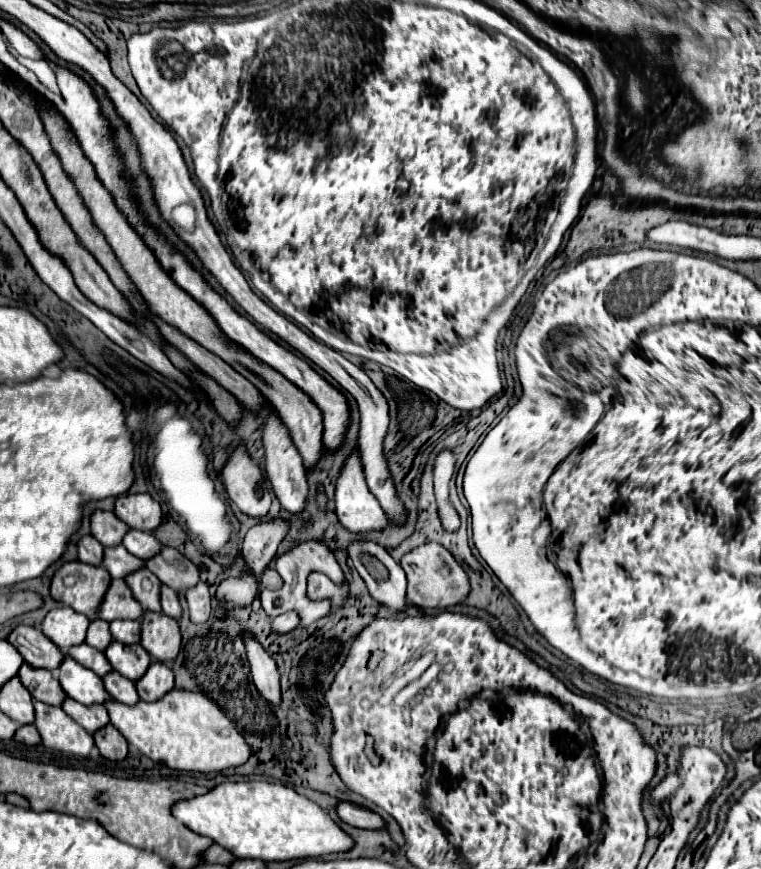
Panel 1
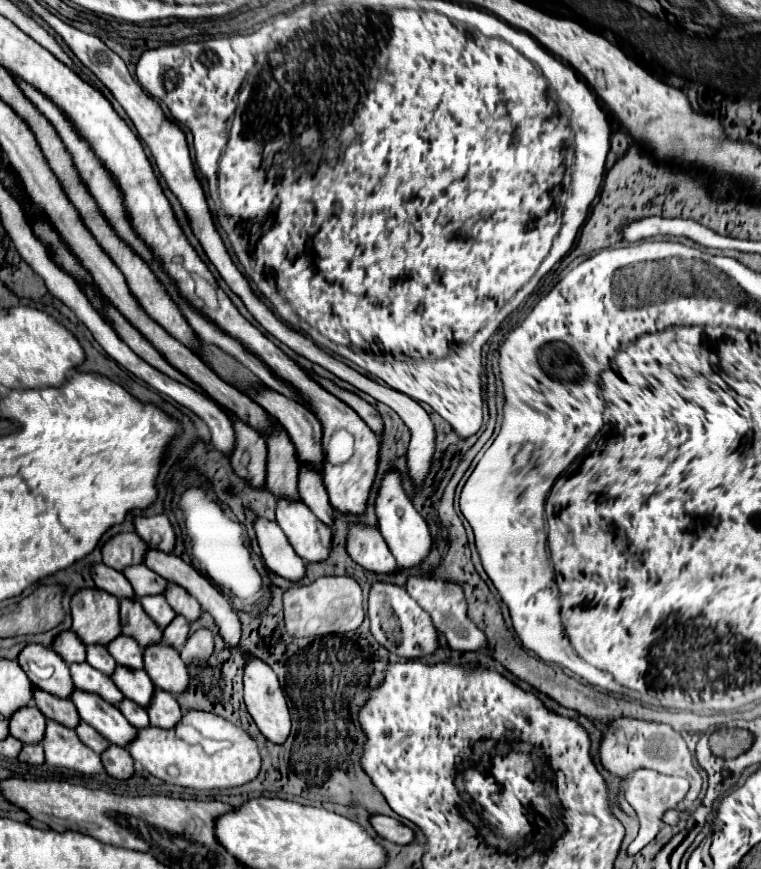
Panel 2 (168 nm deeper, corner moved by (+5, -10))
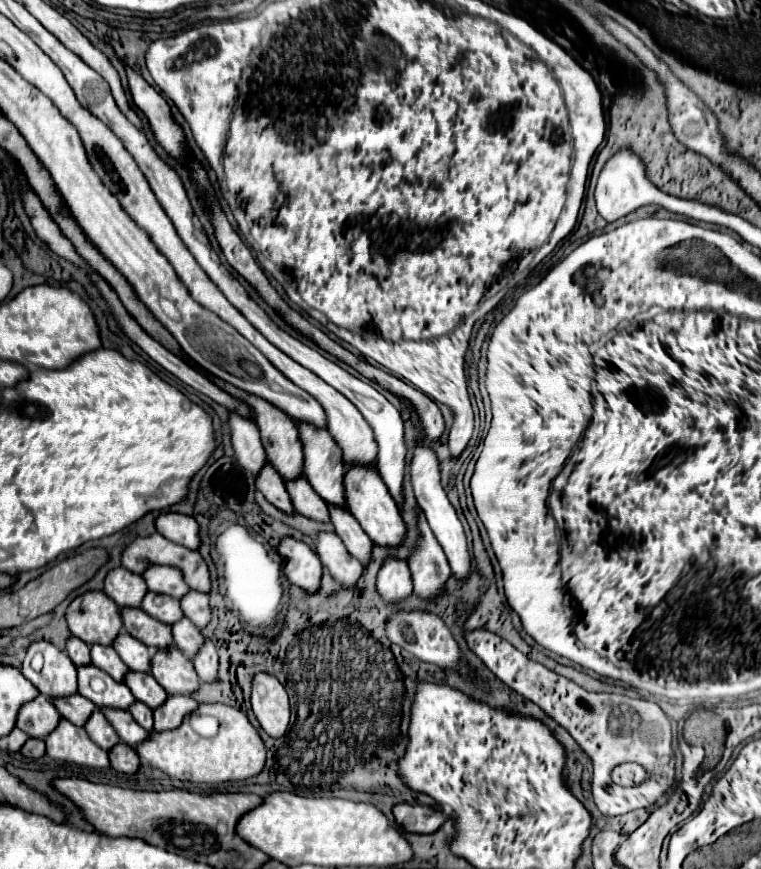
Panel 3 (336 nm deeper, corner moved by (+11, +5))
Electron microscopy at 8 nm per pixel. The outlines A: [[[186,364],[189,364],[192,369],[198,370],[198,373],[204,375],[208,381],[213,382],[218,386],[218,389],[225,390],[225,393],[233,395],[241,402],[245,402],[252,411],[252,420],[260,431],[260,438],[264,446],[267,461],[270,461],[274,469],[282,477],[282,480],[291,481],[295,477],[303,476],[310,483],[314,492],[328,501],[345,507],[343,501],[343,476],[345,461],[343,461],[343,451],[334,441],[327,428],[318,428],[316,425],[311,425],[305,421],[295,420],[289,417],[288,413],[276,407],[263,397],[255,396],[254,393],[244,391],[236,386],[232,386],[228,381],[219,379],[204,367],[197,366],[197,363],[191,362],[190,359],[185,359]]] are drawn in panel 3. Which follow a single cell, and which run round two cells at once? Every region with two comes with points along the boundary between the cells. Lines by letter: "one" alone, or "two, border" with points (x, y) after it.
A: two, border (296, 421), (297, 434), (301, 443), (303, 475)

